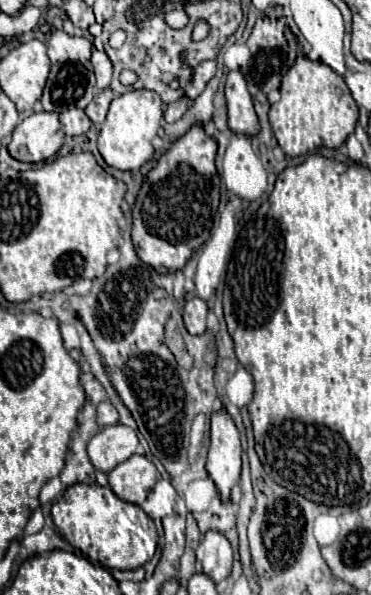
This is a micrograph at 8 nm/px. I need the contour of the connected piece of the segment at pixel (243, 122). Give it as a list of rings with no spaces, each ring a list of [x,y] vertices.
[[[229,71],[225,81],[225,97],[229,109],[229,127],[243,135],[259,133],[259,121],[253,111],[253,99],[247,91],[243,71]]]

